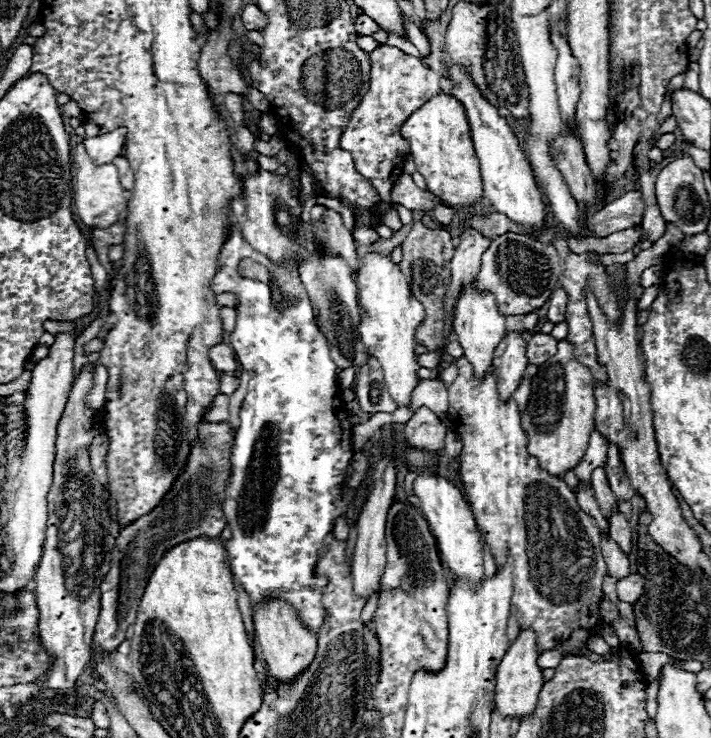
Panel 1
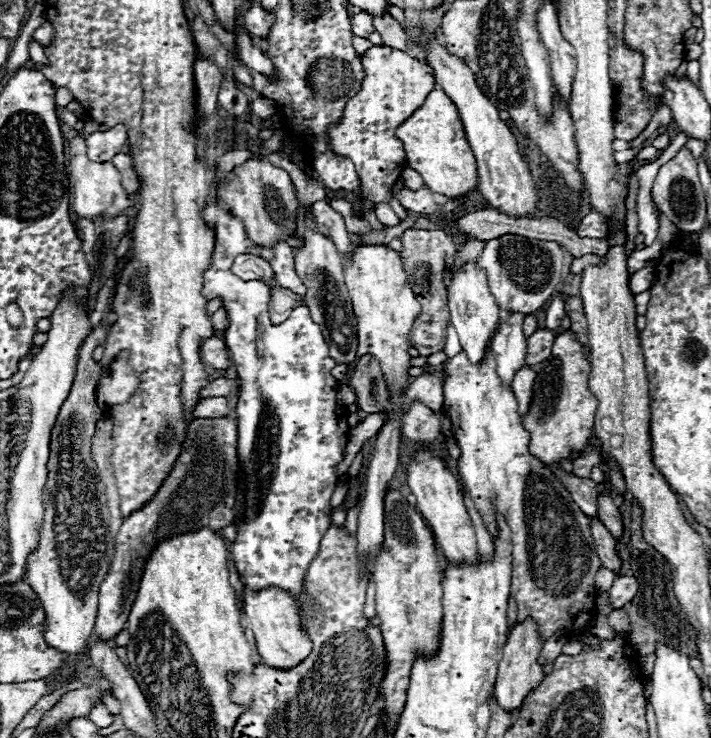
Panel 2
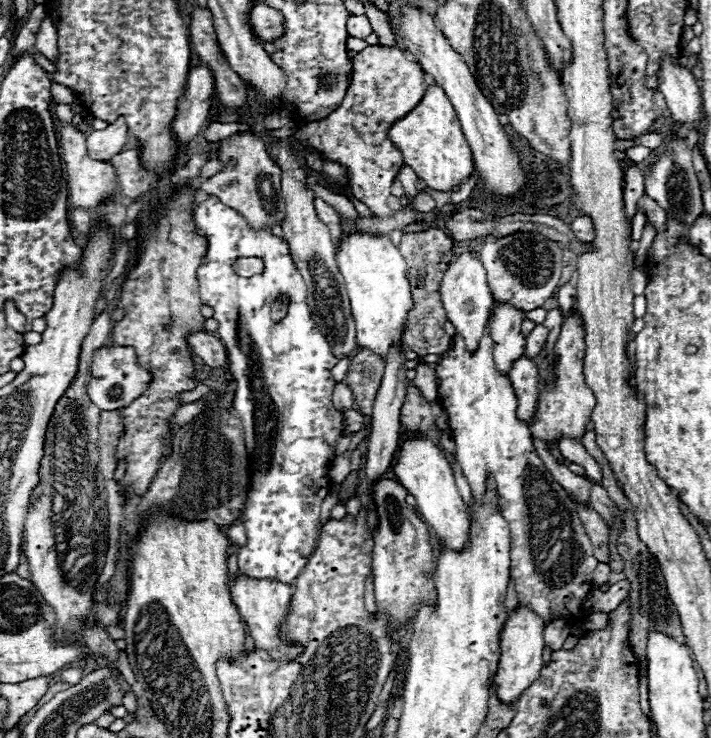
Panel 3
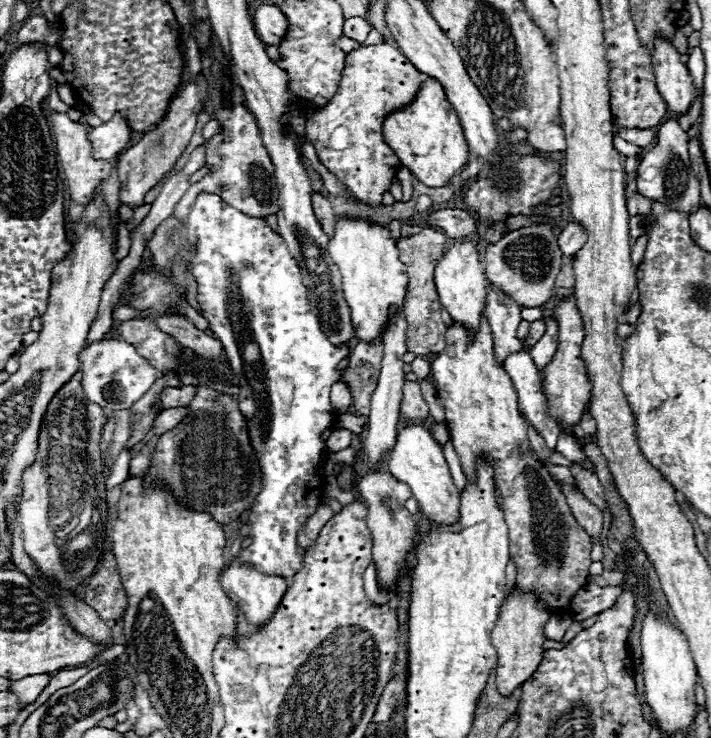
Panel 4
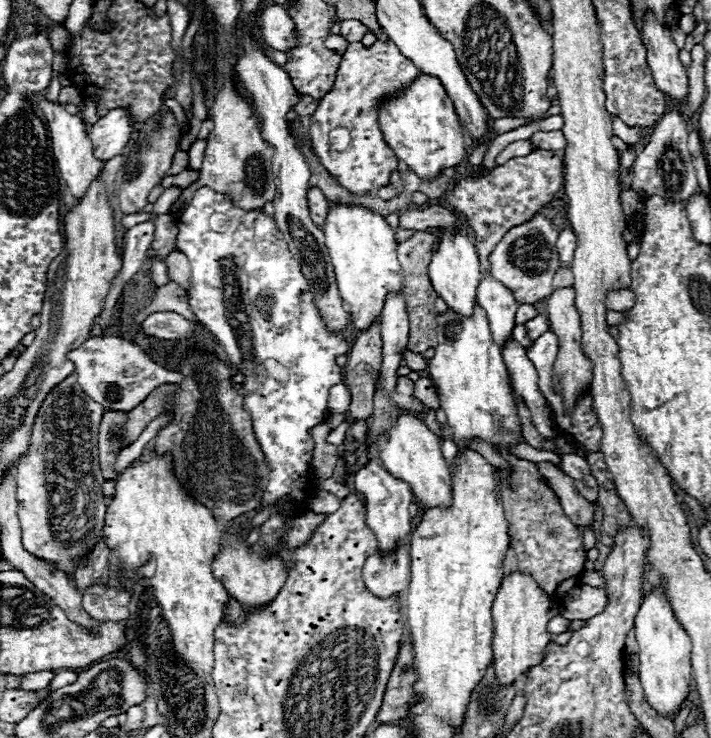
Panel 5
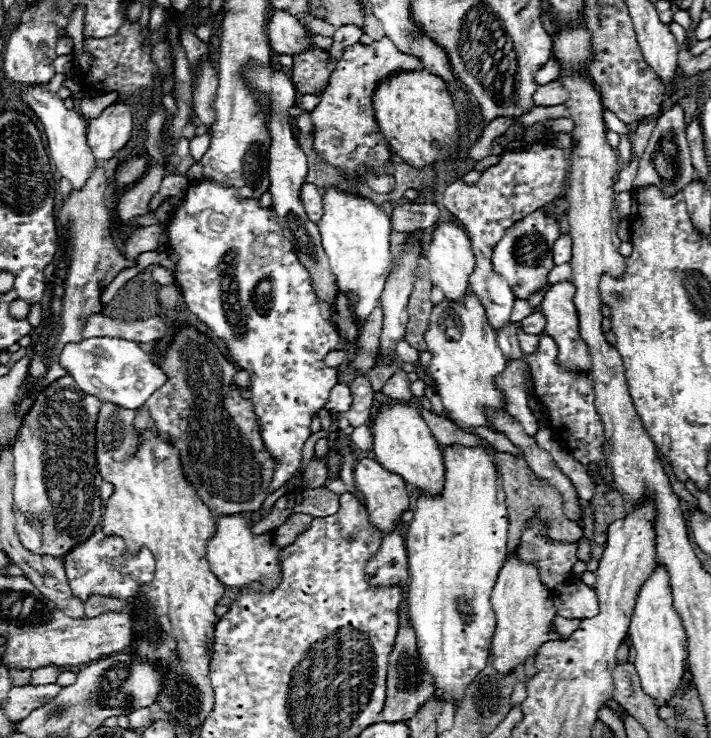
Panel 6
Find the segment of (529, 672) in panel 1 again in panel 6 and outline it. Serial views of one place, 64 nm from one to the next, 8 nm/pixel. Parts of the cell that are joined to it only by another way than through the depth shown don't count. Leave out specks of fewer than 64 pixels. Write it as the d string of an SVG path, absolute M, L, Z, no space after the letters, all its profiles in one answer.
M516 554L504 562L498 574L496 586L492 590L492 608L496 616L496 632L492 636L492 666L504 676L516 666L524 664L528 658L534 658L544 642L564 641L555 632L550 632L556 608L552 594L538 578L538 568L534 564L522 564Z

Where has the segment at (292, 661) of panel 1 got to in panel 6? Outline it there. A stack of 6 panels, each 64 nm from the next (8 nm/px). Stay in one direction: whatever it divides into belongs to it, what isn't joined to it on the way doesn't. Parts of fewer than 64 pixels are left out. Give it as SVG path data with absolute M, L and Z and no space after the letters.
M240 514L220 516L216 522L216 536L208 542L208 562L214 576L234 592L240 592L252 582L260 582L264 588L274 590L282 580L278 552L280 548L274 542L272 534L254 536L248 522Z

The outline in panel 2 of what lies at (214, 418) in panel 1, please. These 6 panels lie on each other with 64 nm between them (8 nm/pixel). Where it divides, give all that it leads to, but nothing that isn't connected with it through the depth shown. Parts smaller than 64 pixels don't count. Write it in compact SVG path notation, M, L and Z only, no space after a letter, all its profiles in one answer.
M224 396L200 400L194 410L194 418L216 418L216 416L228 416L228 414L230 414L230 408Z

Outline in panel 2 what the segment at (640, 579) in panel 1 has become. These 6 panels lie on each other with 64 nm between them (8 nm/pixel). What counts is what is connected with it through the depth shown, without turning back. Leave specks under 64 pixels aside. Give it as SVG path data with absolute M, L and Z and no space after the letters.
M634 576L616 578L614 586L610 588L610 596L608 596L612 608L622 608L636 596L636 592L638 592L638 580Z

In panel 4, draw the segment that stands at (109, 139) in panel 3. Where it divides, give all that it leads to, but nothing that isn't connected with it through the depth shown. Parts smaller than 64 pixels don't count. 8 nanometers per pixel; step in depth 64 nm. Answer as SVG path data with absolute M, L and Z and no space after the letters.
M114 114L112 120L88 132L88 140L92 144L92 156L96 156L96 160L116 158L130 142L130 132L132 130L128 122L120 114Z

